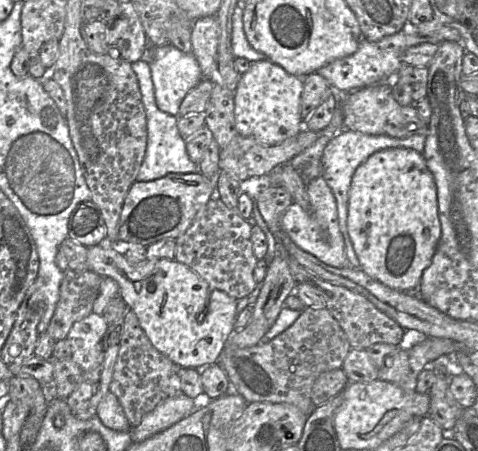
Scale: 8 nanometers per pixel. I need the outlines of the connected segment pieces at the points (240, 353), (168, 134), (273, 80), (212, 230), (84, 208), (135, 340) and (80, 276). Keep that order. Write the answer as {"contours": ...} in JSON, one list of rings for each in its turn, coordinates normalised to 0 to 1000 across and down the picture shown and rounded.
{"contours":[[[[642,681],[605,727],[563,758],[544,758],[533,767],[506,774],[473,758],[454,805],[473,825],[496,871],[519,896],[529,891],[598,894],[619,900],[638,920],[649,922],[661,905],[651,885],[659,843],[676,825],[715,816],[732,774],[722,736],[684,683]]],[[[295,129],[274,142],[287,171],[297,228],[305,251],[308,322],[299,359],[289,379],[285,401],[308,404],[343,392],[354,384],[406,384],[416,381],[414,364],[393,346],[387,310],[379,304],[370,282],[370,257],[356,255],[331,242],[322,191],[316,173],[312,140]]],[[[554,131],[525,137],[523,151],[502,166],[490,202],[490,266],[500,299],[529,306],[548,322],[577,322],[619,299],[636,284],[628,255],[628,220],[634,202],[634,173],[605,164],[586,144]]],[[[448,435],[412,472],[397,503],[368,537],[366,576],[412,605],[441,636],[502,665],[519,656],[538,634],[531,594],[540,574],[525,537],[527,494],[506,483],[498,463],[475,459]]],[[[174,446],[151,468],[142,490],[142,525],[190,548],[222,525],[222,503],[207,459],[195,446]]],[[[268,683],[259,696],[249,778],[228,863],[249,887],[276,949],[289,945],[299,925],[335,894],[381,871],[372,831],[377,816],[326,776],[295,727],[285,696]]],[[[138,596],[123,641],[123,665],[96,736],[115,754],[136,752],[159,714],[192,692],[213,614],[203,605]]]]}

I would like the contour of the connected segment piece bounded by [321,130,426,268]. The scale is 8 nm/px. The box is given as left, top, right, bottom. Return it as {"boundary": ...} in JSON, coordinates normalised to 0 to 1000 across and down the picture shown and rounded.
{"boundary":[[[715,288],[705,295],[680,324],[672,348],[674,392],[692,417],[703,441],[709,503],[718,521],[730,592],[755,594],[726,508],[730,421],[741,379],[776,341],[799,330],[831,326],[860,328],[883,341],[889,313],[891,299],[879,297],[862,299],[851,306],[824,306],[810,299],[772,299],[749,290]]]}

